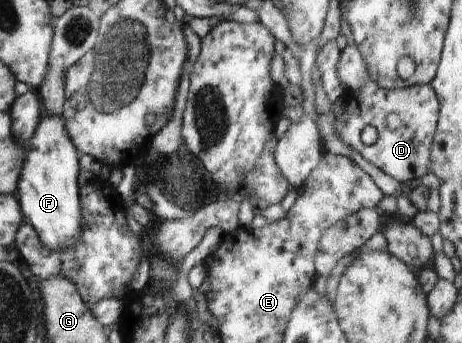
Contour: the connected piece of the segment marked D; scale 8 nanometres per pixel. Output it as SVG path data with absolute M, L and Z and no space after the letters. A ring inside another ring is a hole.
M368 79L357 90L344 87L340 99L345 102L344 112L336 120L335 130L346 146L362 154L364 160L370 161L378 170L390 174L407 187L418 183L424 174L431 172L431 144L439 119L439 100L431 83L384 90L376 81ZM388 114L398 114L400 118L400 126L395 130L386 127ZM368 124L378 132L376 142L371 145L360 141L360 133Z

